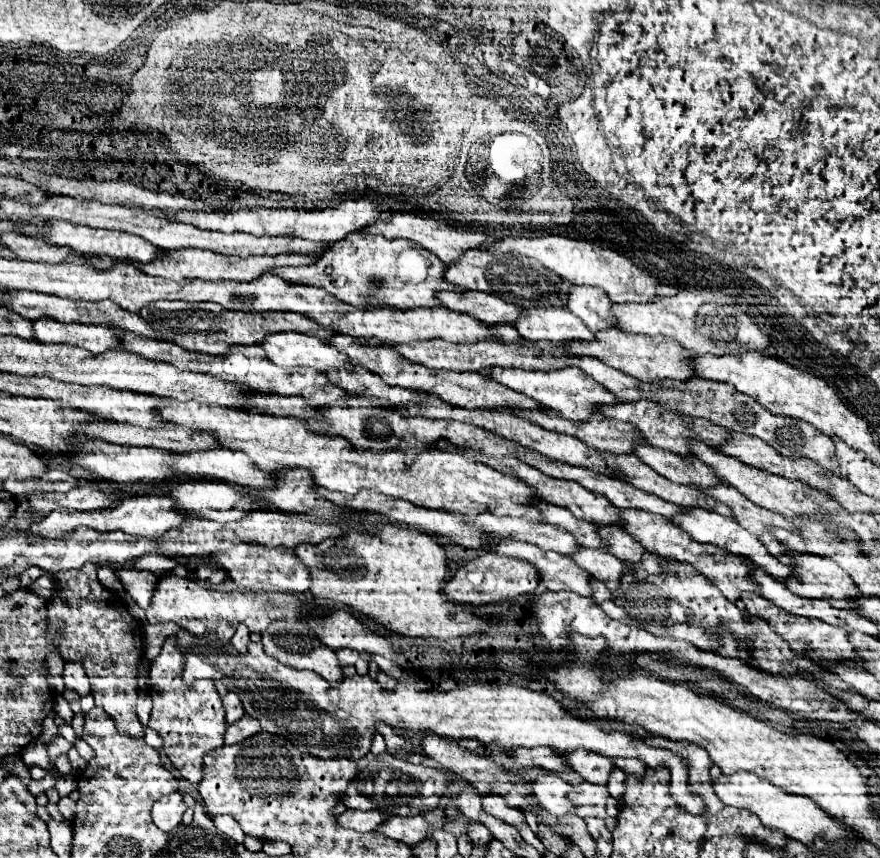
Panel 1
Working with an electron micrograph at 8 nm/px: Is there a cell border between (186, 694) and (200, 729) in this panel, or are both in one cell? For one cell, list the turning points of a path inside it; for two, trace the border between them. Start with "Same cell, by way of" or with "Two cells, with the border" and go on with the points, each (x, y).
Same cell, by way of (192, 711)

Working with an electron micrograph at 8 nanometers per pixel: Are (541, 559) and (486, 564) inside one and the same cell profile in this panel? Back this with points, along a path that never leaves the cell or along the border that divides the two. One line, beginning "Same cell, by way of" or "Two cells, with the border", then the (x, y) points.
Two cells, with the border (486, 552), (506, 555), (510, 558), (524, 559), (526, 562), (532, 563), (533, 567), (537, 568), (538, 574), (541, 574), (541, 582)

